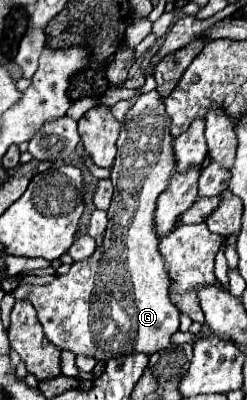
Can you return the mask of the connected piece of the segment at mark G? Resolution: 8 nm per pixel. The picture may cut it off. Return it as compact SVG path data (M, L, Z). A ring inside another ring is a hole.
M156 90L140 94L134 106L128 110L118 138L118 154L112 166L112 184L114 200L108 208L108 230L102 246L96 248L92 260L74 262L66 276L56 276L46 286L18 286L16 300L26 298L34 304L38 320L44 328L48 340L62 348L70 350L76 356L92 356L100 362L110 358L142 352L154 354L172 344L172 334L178 332L180 312L168 298L170 276L166 276L164 260L158 252L158 236L154 230L154 208L158 194L168 186L168 180L174 172L174 154L172 154L172 136L170 136L170 118L164 112L164 102Z

